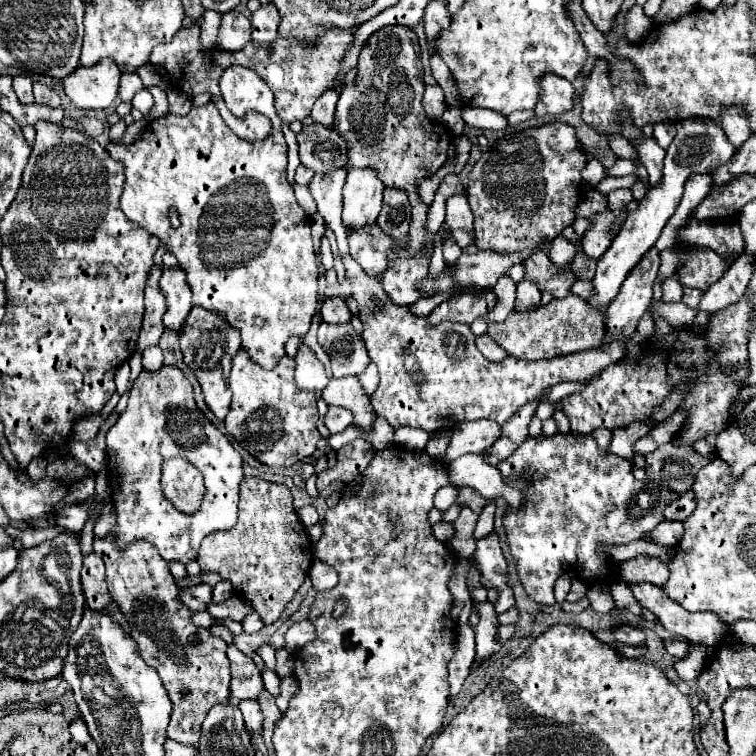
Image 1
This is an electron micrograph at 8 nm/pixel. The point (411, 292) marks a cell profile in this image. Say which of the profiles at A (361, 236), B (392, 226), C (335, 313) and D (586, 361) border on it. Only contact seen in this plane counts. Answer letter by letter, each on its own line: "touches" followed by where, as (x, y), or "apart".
A: touches (385, 272)
B: apart
C: apart
D: touches (390, 298)

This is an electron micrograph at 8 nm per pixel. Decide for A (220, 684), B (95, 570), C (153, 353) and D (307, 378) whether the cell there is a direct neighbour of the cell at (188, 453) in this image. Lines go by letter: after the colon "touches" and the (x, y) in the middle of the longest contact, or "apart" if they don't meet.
A: touches (135, 542)
B: apart
C: touches (153, 371)
D: apart

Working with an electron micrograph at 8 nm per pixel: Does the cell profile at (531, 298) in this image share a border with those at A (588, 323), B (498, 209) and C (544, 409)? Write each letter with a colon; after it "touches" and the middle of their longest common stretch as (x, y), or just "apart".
A: touches (526, 311)
B: apart
C: apart

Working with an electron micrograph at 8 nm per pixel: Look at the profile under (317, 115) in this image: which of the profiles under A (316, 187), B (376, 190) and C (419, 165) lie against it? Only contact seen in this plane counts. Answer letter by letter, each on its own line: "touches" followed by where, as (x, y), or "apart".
A: apart
B: apart
C: touches (335, 109)

